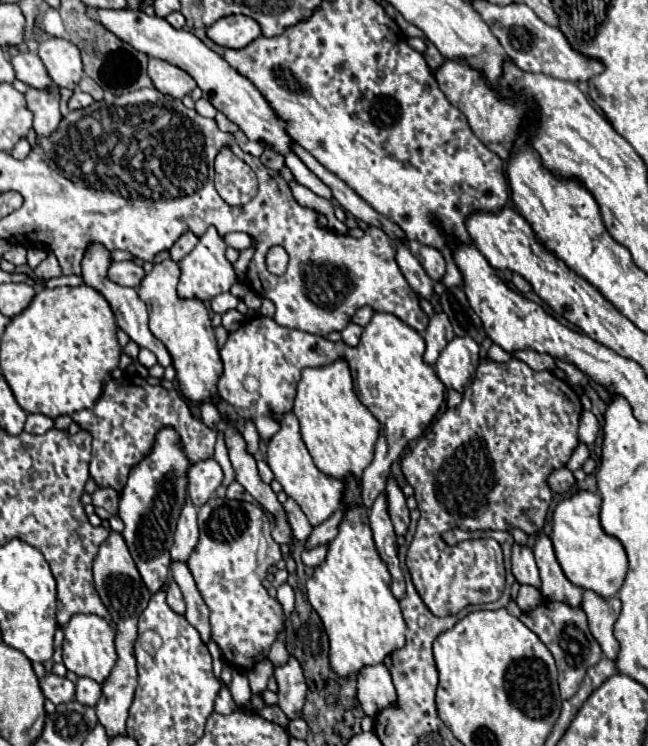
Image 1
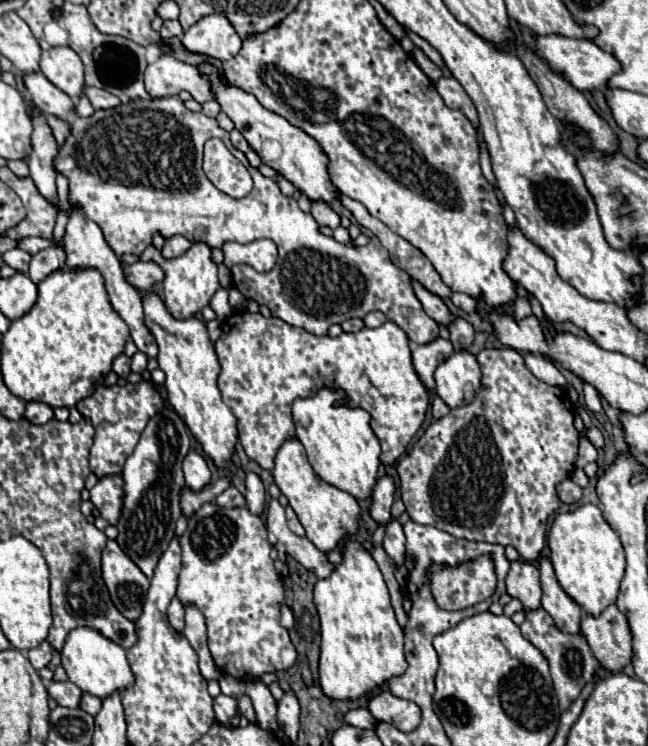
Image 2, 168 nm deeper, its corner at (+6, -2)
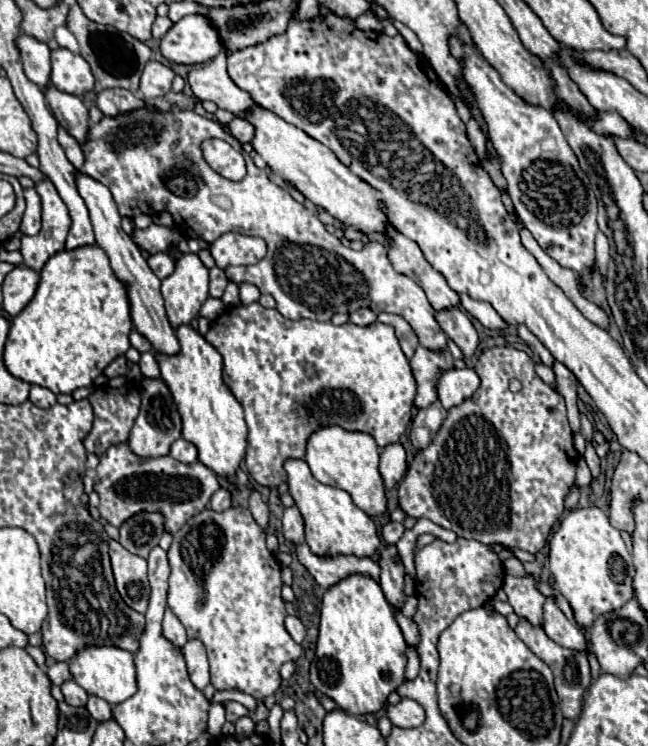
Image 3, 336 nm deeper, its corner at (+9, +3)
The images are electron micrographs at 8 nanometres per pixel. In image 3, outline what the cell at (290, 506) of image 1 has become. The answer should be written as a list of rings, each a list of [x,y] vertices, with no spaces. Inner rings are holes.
[[[292,505],[284,511],[282,525],[284,525],[284,537],[288,541],[304,543],[304,521],[302,521],[302,515],[300,515],[296,505]]]

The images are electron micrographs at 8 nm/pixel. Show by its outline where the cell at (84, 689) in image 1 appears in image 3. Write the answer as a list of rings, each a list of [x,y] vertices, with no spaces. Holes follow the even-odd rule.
[[[94,695],[88,697],[86,709],[90,711],[90,715],[92,715],[96,721],[106,721],[106,719],[112,717],[112,709],[110,709],[110,705],[108,705],[104,699],[94,697]]]

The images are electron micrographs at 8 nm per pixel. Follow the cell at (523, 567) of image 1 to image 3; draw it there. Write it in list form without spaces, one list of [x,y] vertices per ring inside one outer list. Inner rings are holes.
[[[506,575],[504,577],[504,587],[508,595],[508,603],[514,607],[514,613],[518,617],[524,617],[532,621],[534,625],[542,625],[542,605],[544,605],[544,595],[536,587],[534,575]]]

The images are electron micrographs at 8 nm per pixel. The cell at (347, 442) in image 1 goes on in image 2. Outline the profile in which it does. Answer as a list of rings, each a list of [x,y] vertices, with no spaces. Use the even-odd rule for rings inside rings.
[[[323,388],[313,398],[295,400],[293,420],[297,438],[307,450],[309,464],[323,482],[349,492],[355,500],[369,500],[379,476],[379,440],[369,426],[371,416],[365,410],[333,406],[333,402],[341,398],[345,398],[343,390]]]

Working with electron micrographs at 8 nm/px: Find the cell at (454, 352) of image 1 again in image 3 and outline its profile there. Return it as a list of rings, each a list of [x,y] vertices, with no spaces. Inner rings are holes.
[[[448,369],[440,375],[438,381],[438,399],[444,409],[460,405],[464,399],[472,397],[474,391],[480,387],[480,377],[474,369]]]

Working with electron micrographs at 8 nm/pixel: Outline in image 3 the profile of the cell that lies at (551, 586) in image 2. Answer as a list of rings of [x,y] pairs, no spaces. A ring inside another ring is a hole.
[[[546,597],[542,627],[544,627],[546,635],[552,641],[556,641],[558,645],[562,645],[566,649],[576,649],[576,651],[584,651],[586,649],[584,635],[580,633],[580,629],[574,623],[570,623],[566,619],[566,615],[556,605],[554,597]]]

